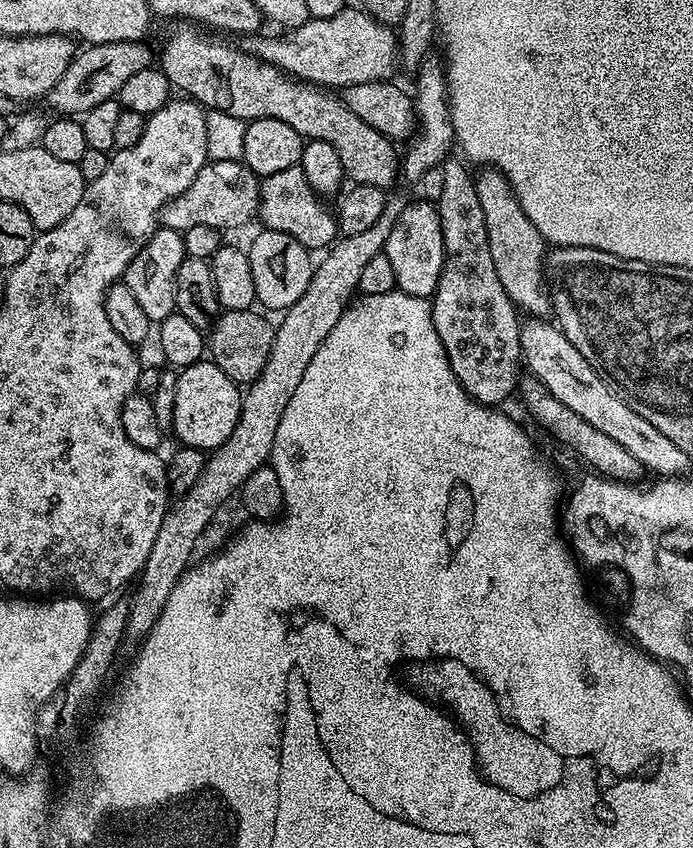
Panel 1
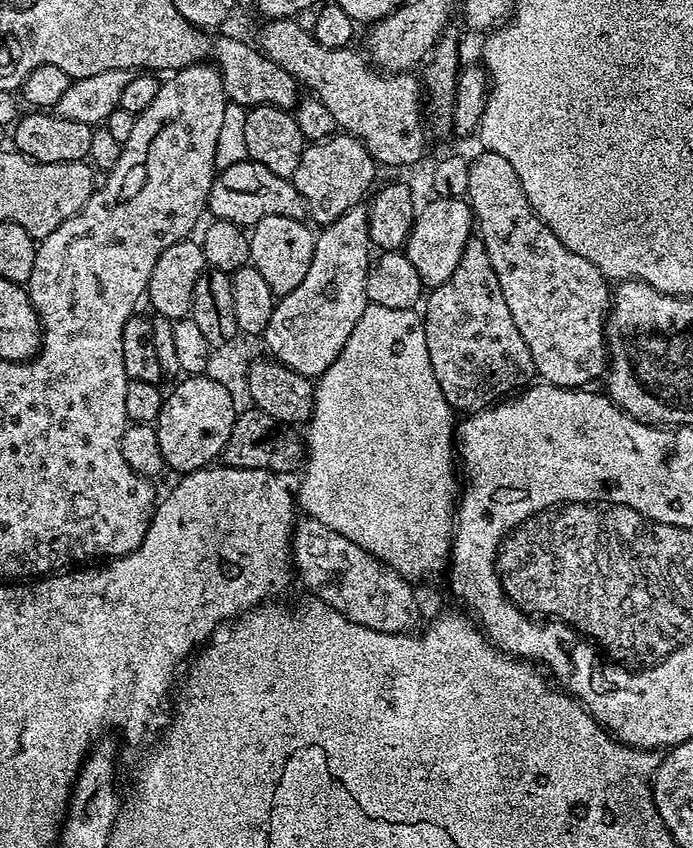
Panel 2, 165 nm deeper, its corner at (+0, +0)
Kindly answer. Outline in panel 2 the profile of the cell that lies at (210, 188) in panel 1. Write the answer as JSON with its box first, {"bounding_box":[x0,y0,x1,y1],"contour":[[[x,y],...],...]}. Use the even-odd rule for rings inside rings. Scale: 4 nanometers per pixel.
{"bounding_box":[207,160,309,226],"contour":[[[243,160],[234,166],[219,169],[210,186],[207,211],[217,220],[229,220],[241,226],[257,224],[267,216],[285,216],[295,220],[309,219],[308,206],[304,203],[291,179],[266,170],[266,166],[253,160]]]}

